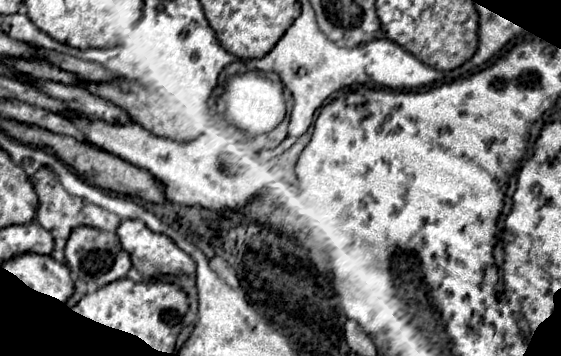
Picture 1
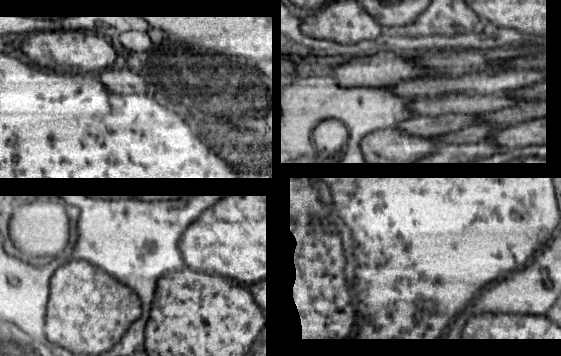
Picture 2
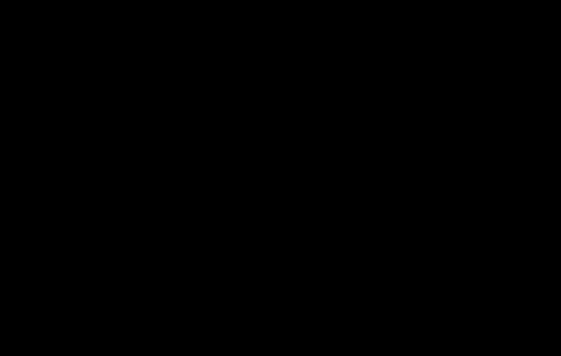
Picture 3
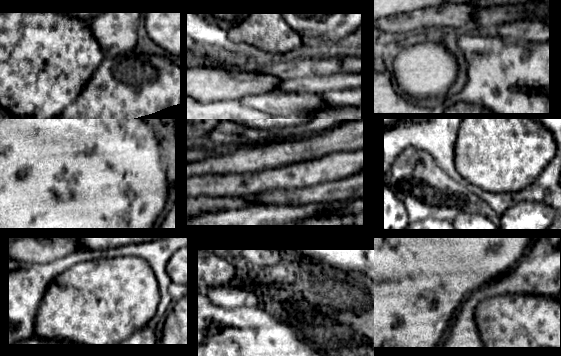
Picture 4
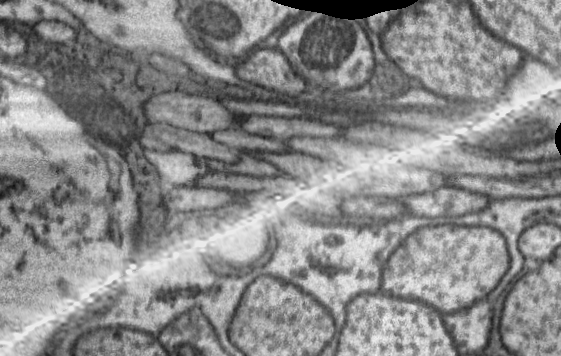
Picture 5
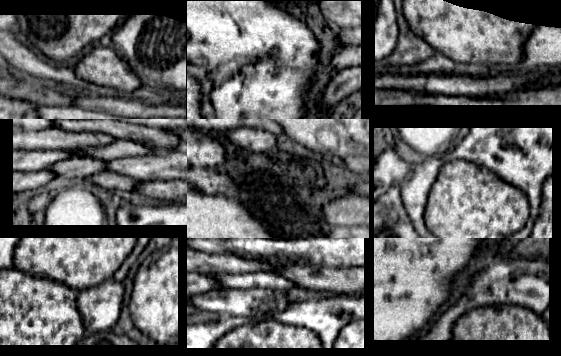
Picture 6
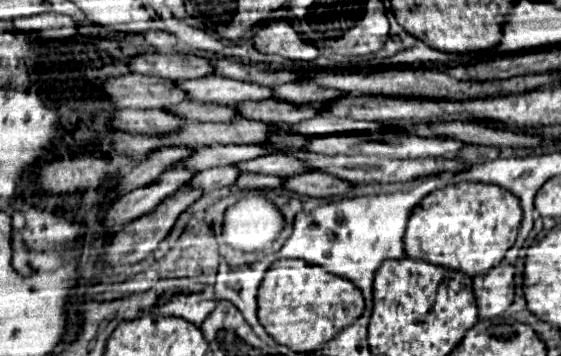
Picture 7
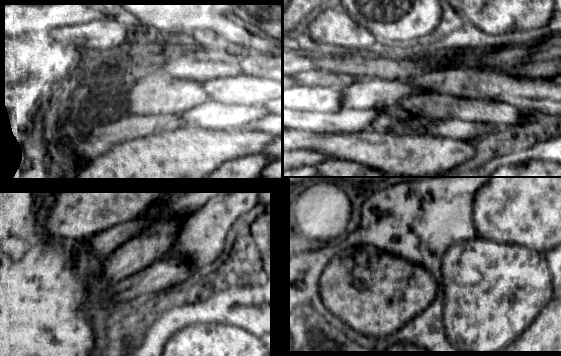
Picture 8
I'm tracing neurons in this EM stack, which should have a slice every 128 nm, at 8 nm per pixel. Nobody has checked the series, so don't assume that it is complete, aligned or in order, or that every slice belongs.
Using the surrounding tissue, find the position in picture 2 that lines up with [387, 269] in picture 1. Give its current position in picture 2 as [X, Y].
[128, 153]

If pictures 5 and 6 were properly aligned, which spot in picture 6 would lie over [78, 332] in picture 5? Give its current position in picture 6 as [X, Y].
[458, 312]

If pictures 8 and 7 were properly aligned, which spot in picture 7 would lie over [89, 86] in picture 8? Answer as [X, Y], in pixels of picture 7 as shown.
[29, 80]

